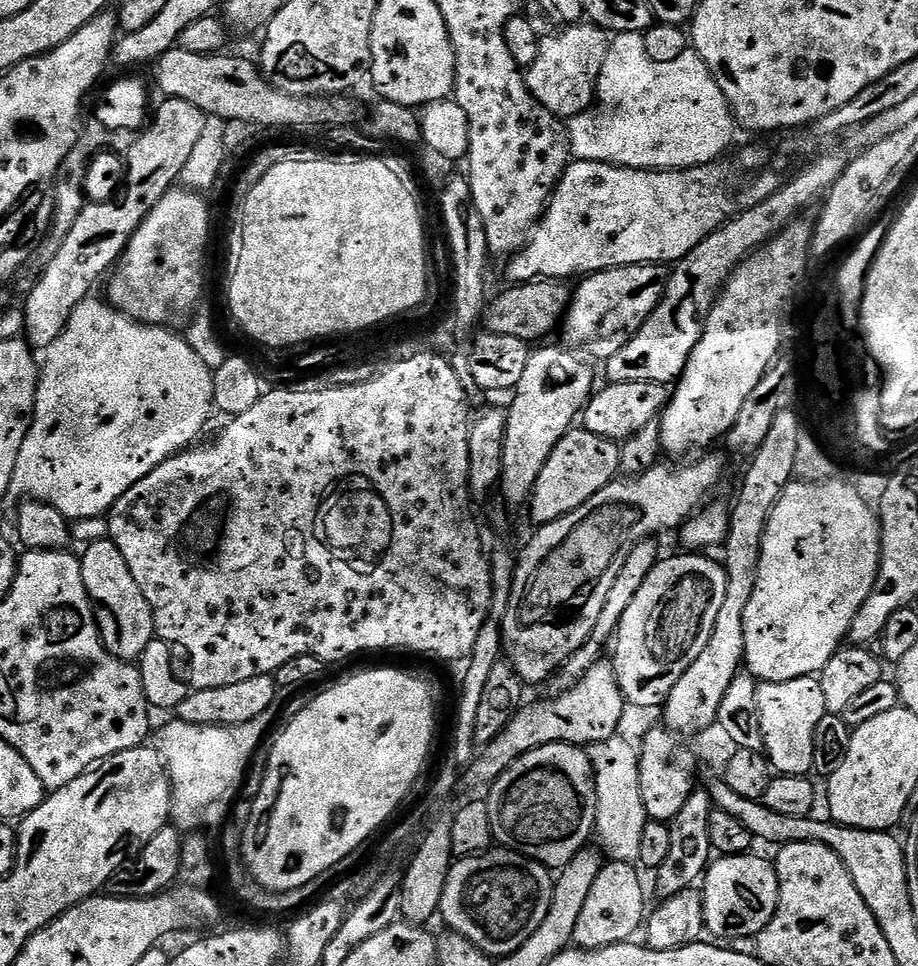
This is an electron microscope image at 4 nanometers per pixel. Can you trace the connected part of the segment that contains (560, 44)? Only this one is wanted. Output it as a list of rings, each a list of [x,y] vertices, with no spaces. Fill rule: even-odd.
[[[572,22],[565,28],[568,29],[558,33],[557,36],[541,35],[538,58],[534,58],[534,62],[526,69],[526,79],[530,94],[534,94],[536,101],[546,106],[546,110],[550,110],[555,116],[567,122],[593,107],[596,98],[596,80],[600,76],[602,62],[606,62],[610,36],[603,28],[597,28],[591,22]]]

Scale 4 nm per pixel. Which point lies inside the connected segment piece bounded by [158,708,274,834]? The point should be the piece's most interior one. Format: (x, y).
(206, 765)

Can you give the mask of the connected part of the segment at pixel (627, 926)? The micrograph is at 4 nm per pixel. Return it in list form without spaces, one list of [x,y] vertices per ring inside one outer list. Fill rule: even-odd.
[[[612,860],[605,863],[604,868],[594,878],[594,887],[586,897],[586,903],[582,906],[582,914],[578,917],[578,926],[574,926],[574,938],[572,944],[578,948],[605,948],[611,944],[622,944],[633,939],[632,936],[641,931],[646,920],[646,907],[644,908],[644,884],[640,881],[641,873],[631,863],[623,860]]]

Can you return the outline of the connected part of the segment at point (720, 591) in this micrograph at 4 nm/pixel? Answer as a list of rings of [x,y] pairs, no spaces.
[[[684,554],[688,556],[672,556],[661,559],[660,563],[650,570],[646,582],[642,582],[642,590],[634,594],[634,602],[622,614],[620,627],[616,629],[614,648],[616,653],[610,656],[618,686],[622,690],[625,701],[636,708],[659,709],[668,700],[670,690],[674,690],[674,682],[686,674],[690,662],[702,654],[706,642],[710,642],[710,633],[714,630],[714,622],[718,619],[718,609],[726,599],[726,582],[728,575],[724,573],[723,563],[707,560],[704,554]]]

